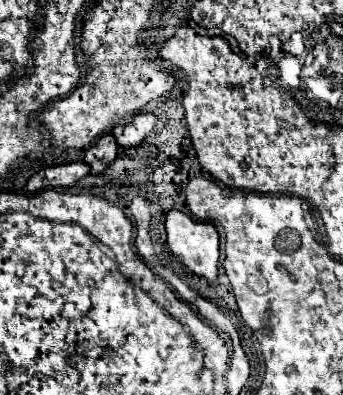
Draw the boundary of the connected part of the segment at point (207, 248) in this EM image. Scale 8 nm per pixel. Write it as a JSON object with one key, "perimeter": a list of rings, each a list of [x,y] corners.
{"perimeter":[[[179,210],[167,214],[167,244],[171,252],[197,276],[217,278],[219,234],[211,222],[195,222]]]}

